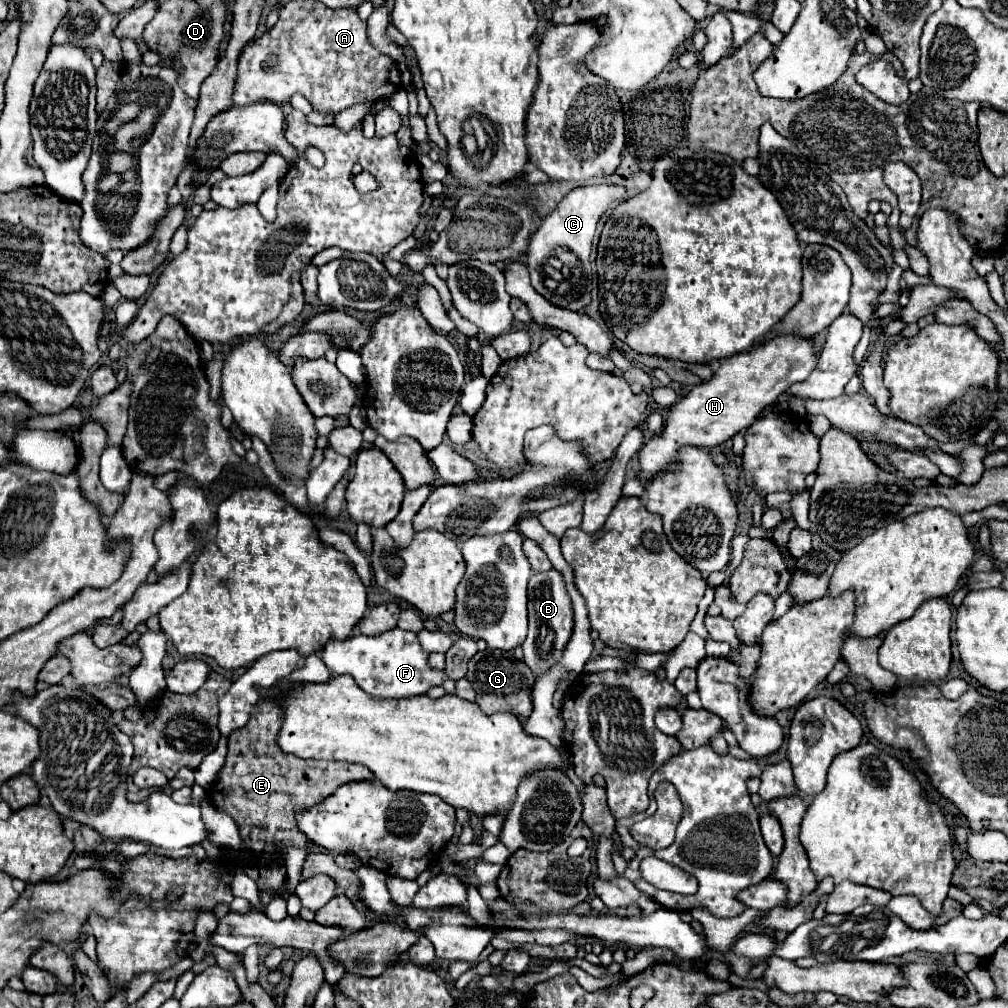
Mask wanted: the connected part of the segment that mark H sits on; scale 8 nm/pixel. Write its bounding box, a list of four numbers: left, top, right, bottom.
[638,336,816,488]

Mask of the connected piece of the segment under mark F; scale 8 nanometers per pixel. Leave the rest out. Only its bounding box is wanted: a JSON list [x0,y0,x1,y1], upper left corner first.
[322,628,446,698]

